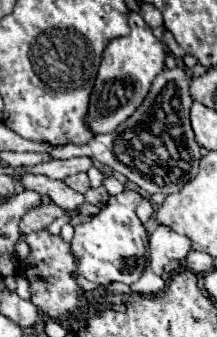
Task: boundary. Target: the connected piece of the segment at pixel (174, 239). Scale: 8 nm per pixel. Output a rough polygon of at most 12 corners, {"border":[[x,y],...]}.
{"border":[[159,226],[149,238],[149,268],[183,264],[189,238]]}

